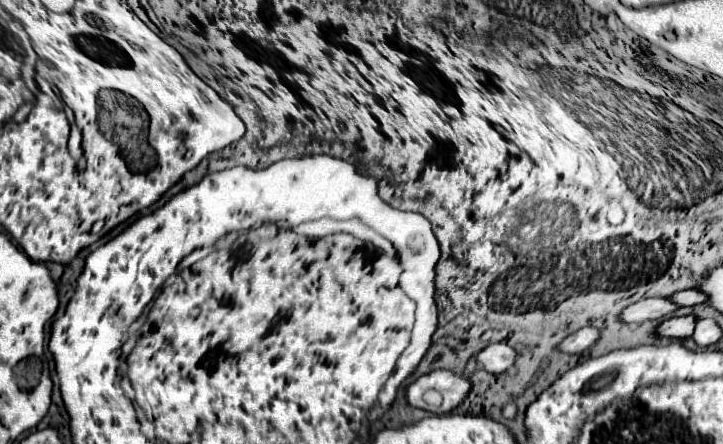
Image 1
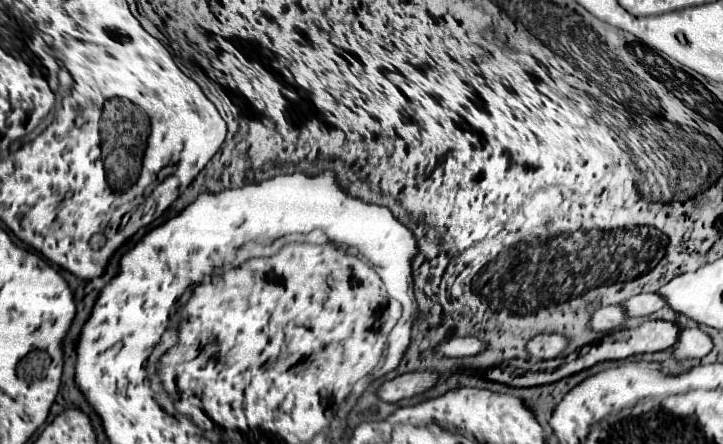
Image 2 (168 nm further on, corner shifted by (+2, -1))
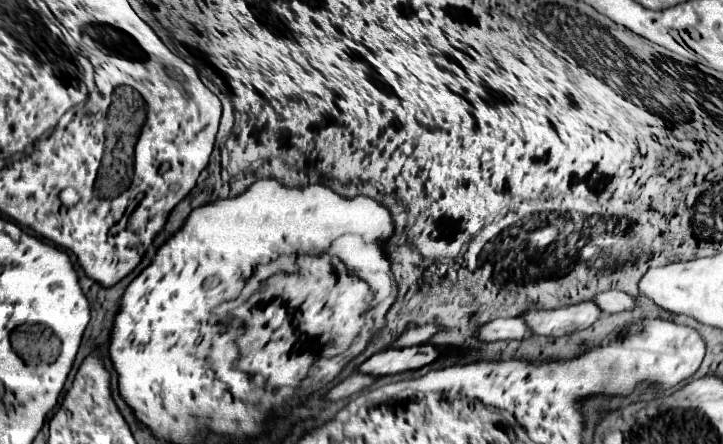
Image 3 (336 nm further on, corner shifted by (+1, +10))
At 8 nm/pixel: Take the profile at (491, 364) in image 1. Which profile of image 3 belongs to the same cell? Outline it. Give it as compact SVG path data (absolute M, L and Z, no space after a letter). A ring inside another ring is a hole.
M428 324L428 326L420 326L420 328L412 328L408 332L404 332L398 340L396 340L396 348L404 348L404 346L414 346L414 344L424 344L428 342L436 332L440 332L442 328L436 324Z

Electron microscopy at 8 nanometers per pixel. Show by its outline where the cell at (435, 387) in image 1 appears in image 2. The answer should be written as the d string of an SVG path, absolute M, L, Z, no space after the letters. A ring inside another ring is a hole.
M415 371L415 373L405 373L399 375L395 379L385 381L379 389L377 389L377 397L381 401L401 401L405 397L413 397L417 393L427 391L429 387L433 387L439 381L437 373L429 373L429 371Z

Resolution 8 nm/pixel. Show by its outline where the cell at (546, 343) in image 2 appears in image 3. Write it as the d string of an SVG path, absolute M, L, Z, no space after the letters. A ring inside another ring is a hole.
M508 318L508 320L492 320L480 328L478 338L492 342L492 340L526 340L532 332L528 332L528 324L520 318Z

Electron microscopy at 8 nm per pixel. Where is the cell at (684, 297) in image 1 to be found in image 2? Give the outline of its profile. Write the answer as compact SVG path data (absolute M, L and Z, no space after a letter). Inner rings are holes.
M641 293L641 295L635 295L631 299L625 299L621 307L623 307L627 317L645 317L645 315L659 311L663 305L665 303L663 303L663 299L659 299L659 295Z

